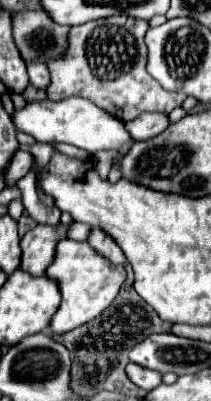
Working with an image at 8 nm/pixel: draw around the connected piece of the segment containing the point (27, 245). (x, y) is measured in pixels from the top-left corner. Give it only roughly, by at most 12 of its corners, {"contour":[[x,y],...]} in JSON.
{"contour":[[71,214],[57,226],[35,226],[21,240],[21,268],[45,274]]}

